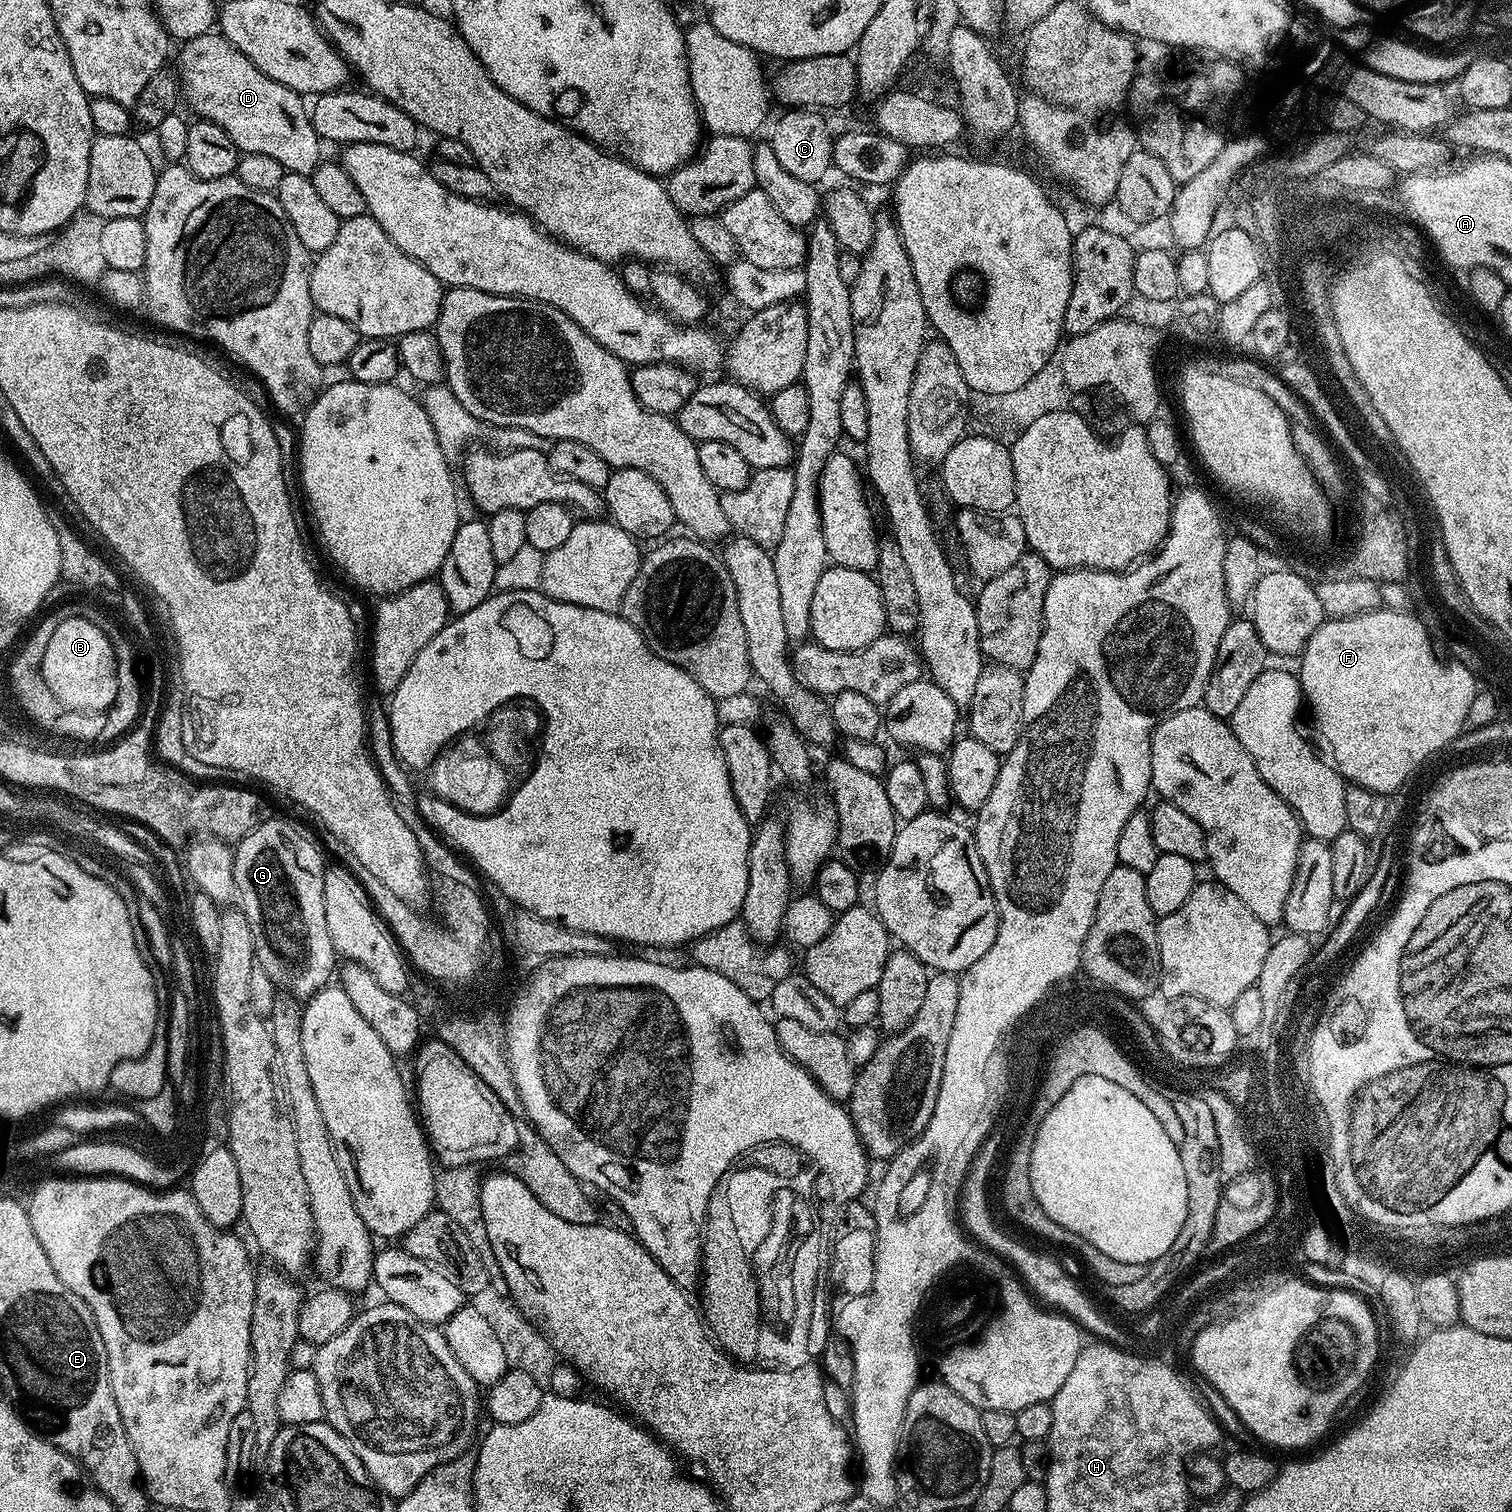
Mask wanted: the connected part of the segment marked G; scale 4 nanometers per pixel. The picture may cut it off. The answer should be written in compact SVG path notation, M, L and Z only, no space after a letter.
M261 819L256 827L235 845L234 882L239 911L244 913L250 934L254 934L256 963L269 975L275 987L288 992L298 1002L307 1002L316 992L329 987L338 968L338 953L330 942L330 930L326 930L326 906L324 905L324 869L326 861L316 844L303 836L292 824L284 820Z

